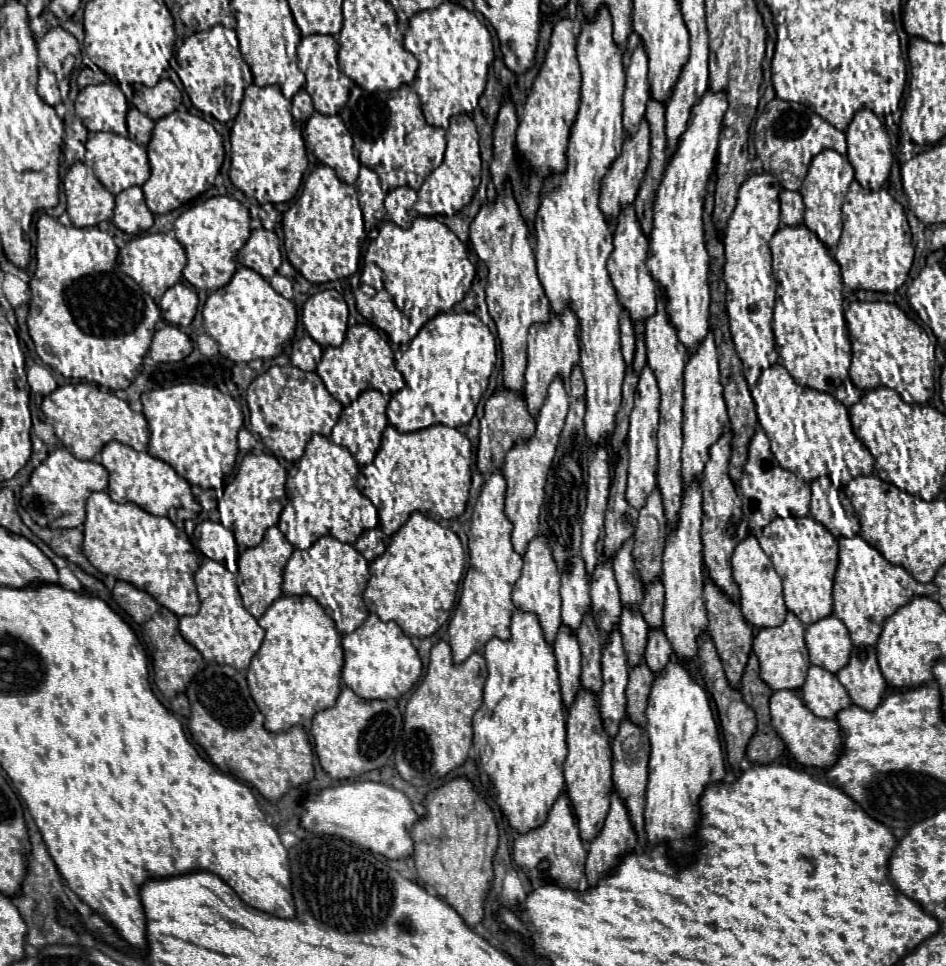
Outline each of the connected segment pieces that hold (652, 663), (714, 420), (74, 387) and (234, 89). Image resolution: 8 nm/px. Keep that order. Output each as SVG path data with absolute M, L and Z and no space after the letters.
M650 630L648 646L646 646L646 664L654 672L654 676L660 674L660 670L664 670L664 666L670 662L670 658L672 658L672 648L670 648L664 632Z
M710 332L708 338L700 344L698 352L690 356L684 368L684 424L682 424L682 434L684 434L682 478L684 482L688 482L692 474L696 474L696 478L704 476L708 450L720 440L726 426L728 426L728 414L726 414L726 404L722 398L722 384L720 384L720 374L718 374L718 352L714 346L714 336Z
M76 382L58 386L52 394L44 396L42 412L46 420L54 426L56 438L64 444L66 450L70 450L78 460L94 460L96 454L102 452L102 448L110 442L122 442L134 450L146 450L148 448L148 424L146 418L126 404L126 400L120 400L112 392L102 392L96 384L88 382Z
M214 26L206 32L192 34L190 38L186 38L186 42L180 46L173 58L177 62L174 70L182 80L192 104L200 112L214 116L218 122L228 122L236 118L244 90L252 84L252 72L242 60L234 30Z

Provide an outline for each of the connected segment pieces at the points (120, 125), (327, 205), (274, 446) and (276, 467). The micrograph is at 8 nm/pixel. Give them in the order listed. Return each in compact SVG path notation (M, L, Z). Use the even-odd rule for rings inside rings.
M116 84L86 86L76 98L76 114L90 132L128 134L128 102Z
M318 166L304 182L302 194L284 214L284 248L290 264L314 284L352 276L364 246L364 220L354 186L336 178L330 166Z
M292 364L272 366L268 372L260 374L250 384L246 400L250 408L252 432L262 438L264 446L272 454L288 462L302 458L304 448L314 434L330 436L342 412L342 404L328 394L316 372L302 372Z
M246 454L236 478L224 486L223 496L218 500L220 522L234 532L238 546L258 546L266 530L278 524L284 504L288 502L284 486L286 470L278 464L278 460L272 454Z

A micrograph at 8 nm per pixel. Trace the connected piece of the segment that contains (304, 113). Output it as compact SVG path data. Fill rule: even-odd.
M300 90L300 92L292 98L292 116L294 116L296 122L306 122L312 114L314 114L312 98L308 96L306 90Z

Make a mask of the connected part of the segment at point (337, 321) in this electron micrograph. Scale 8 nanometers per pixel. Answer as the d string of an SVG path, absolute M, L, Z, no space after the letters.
M336 290L318 292L306 300L302 324L320 346L340 346L348 328L348 306Z

